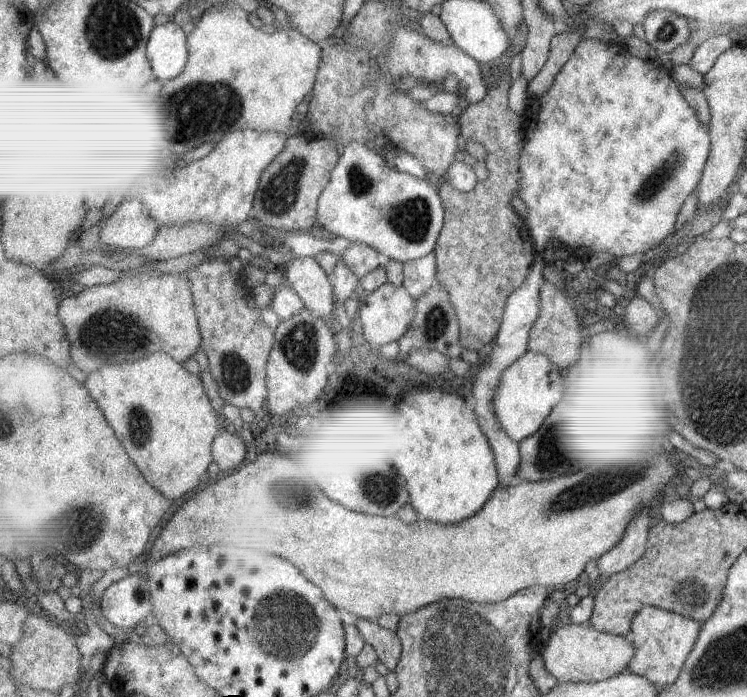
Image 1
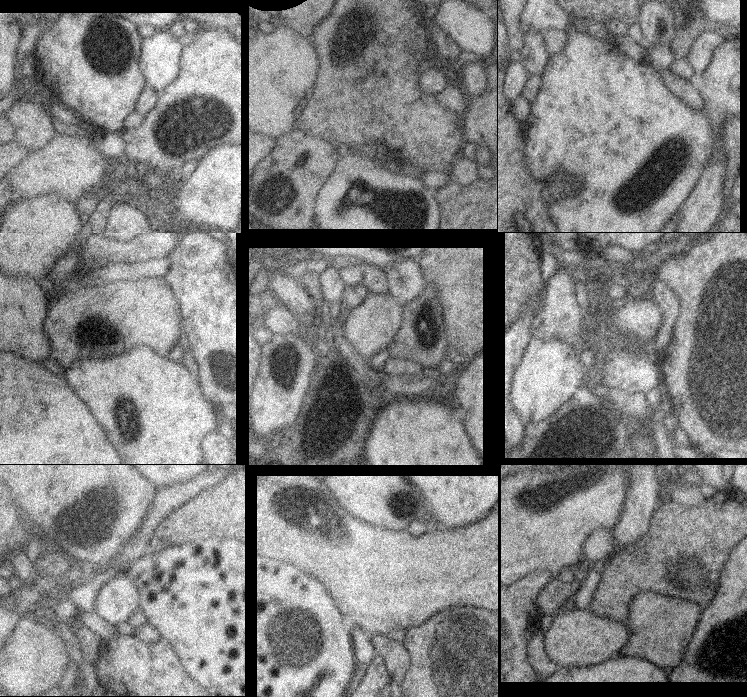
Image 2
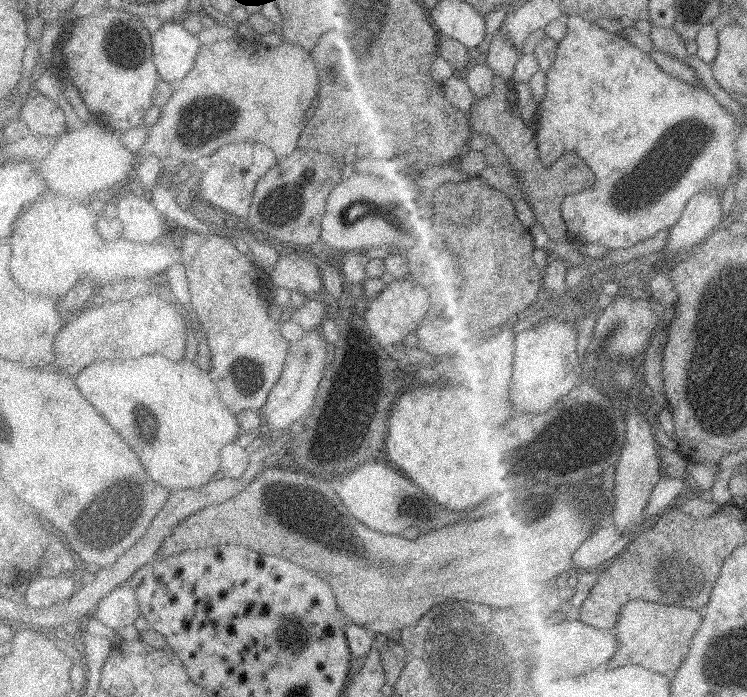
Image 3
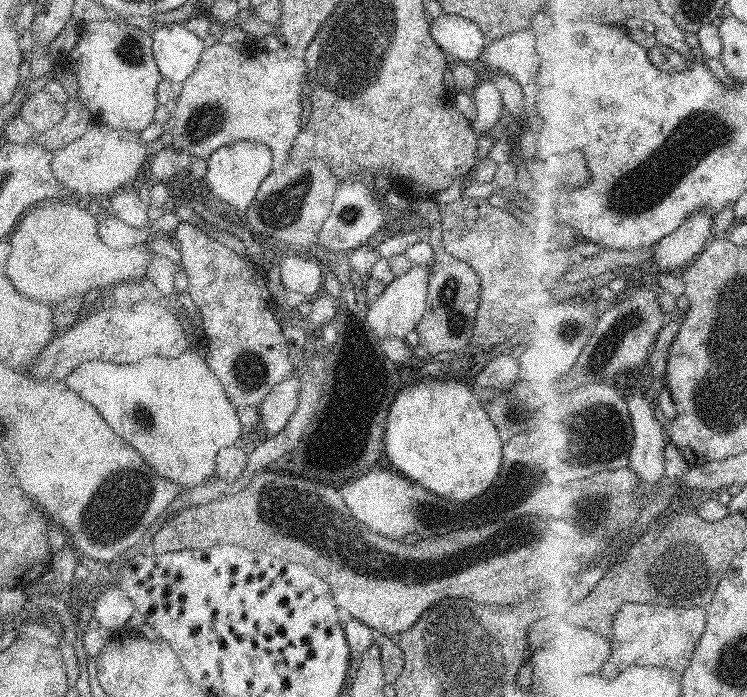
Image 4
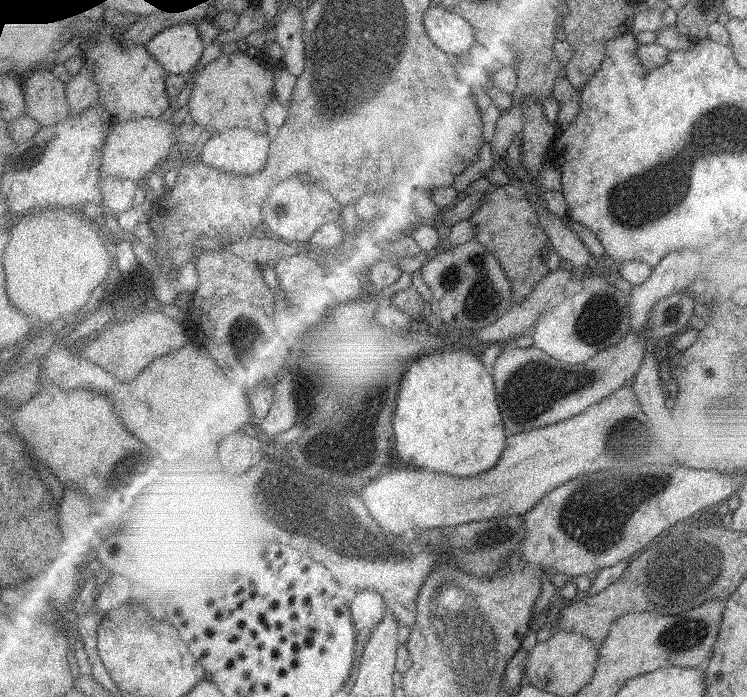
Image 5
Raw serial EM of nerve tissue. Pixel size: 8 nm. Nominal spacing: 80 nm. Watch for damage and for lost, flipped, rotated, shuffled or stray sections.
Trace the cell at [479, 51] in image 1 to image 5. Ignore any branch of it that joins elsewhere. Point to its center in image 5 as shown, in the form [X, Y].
[456, 35]

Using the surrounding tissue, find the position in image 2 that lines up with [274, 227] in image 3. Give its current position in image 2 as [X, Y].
[270, 215]

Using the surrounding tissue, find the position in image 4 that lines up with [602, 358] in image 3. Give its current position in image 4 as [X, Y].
[604, 358]

